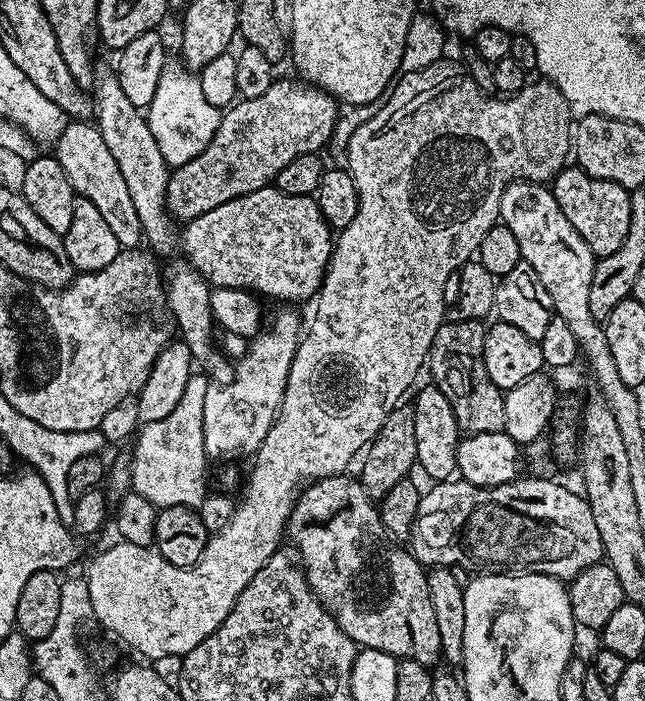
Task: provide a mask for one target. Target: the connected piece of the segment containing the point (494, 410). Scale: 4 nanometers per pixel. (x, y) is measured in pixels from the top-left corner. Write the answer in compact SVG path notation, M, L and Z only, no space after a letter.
M453 319L440 325L434 334L432 349L428 351L427 371L432 371L431 383L454 406L454 418L461 433L482 434L483 432L502 432L506 422L504 392L494 386L490 374L486 374L484 361L485 325L478 320Z

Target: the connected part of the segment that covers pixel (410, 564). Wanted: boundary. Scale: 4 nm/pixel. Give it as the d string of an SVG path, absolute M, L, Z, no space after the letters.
M341 474L311 481L296 497L296 505L288 519L287 539L292 539L296 547L295 555L304 569L310 590L357 646L382 650L396 657L397 661L413 660L435 666L441 663L442 657L425 565L419 564L407 547L392 539L380 517L377 501L359 479L352 477L351 480L350 477Z

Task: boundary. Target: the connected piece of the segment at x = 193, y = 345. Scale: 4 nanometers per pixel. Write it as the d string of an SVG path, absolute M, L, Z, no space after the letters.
M179 262L172 268L172 273L166 276L166 300L168 296L168 308L180 327L179 339L192 351L193 361L200 364L213 385L229 384L234 371L233 361L228 361L218 349L212 345L212 293L207 280L204 280L187 262Z

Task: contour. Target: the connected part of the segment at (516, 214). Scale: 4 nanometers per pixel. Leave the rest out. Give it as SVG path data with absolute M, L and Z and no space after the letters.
M516 180L506 186L500 203L500 220L510 230L514 230L514 238L518 238L518 250L523 263L528 264L542 278L542 286L546 286L546 294L550 294L553 313L569 314L568 312L582 312L588 307L590 296L590 278L594 278L594 266L597 256L592 253L590 246L570 226L570 218L562 214L562 206L554 198L551 187L544 184L533 184L530 180Z

